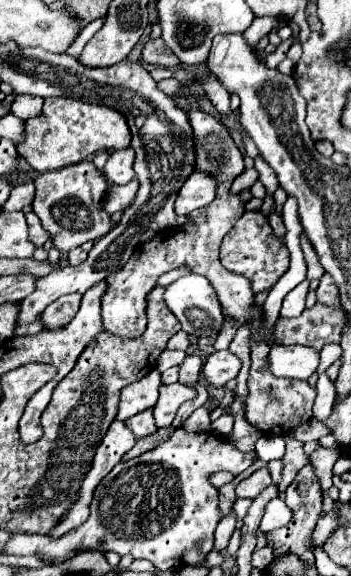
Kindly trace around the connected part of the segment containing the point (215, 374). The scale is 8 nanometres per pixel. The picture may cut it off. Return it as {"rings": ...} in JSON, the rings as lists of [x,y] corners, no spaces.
{"rings":[[[220,350],[220,352],[214,352],[206,360],[202,370],[204,370],[204,376],[206,376],[208,384],[214,386],[214,388],[220,388],[228,380],[236,378],[240,368],[242,368],[242,362],[240,362],[238,356],[234,356],[230,350]]]}

